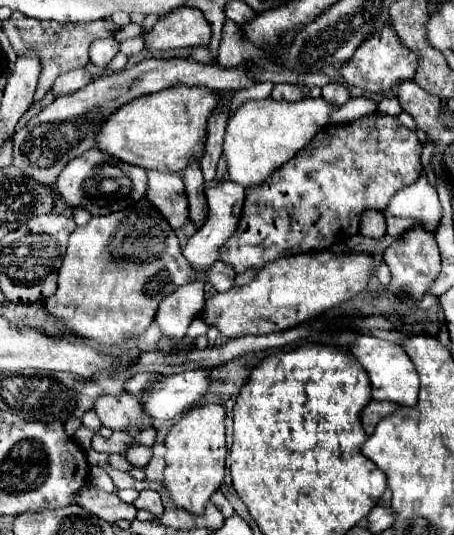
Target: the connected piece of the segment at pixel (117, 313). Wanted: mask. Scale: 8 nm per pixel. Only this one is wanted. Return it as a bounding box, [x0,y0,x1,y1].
[44,199,196,345]

